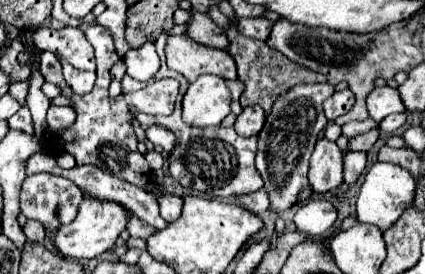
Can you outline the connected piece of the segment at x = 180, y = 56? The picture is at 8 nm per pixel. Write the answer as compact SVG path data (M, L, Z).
M184 34L166 40L166 62L170 70L180 72L188 82L202 74L216 74L226 80L236 78L234 58L226 50L202 46Z

